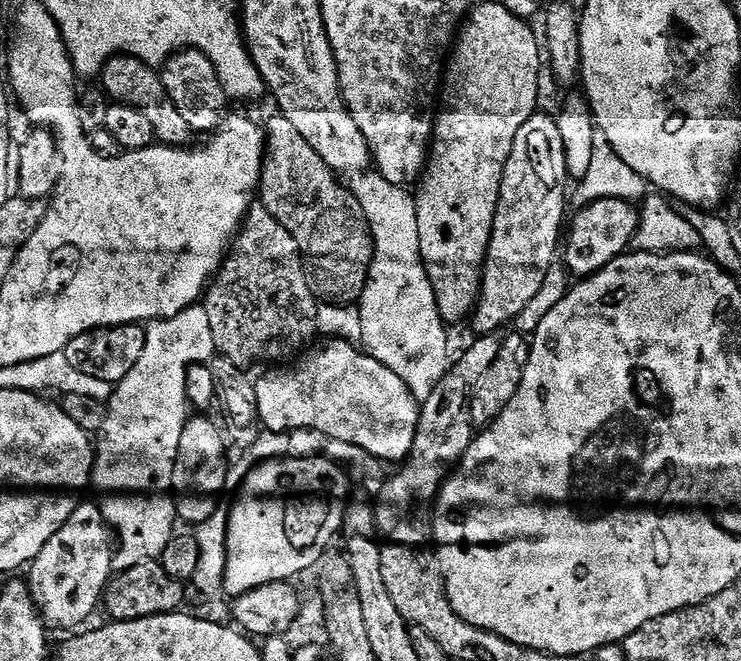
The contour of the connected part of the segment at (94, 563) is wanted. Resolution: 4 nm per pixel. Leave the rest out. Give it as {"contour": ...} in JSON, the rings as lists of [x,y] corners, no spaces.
{"contour":[[[81,502],[76,505],[74,514],[64,523],[62,530],[51,533],[51,536],[40,544],[40,553],[30,565],[30,578],[49,621],[57,620],[58,623],[72,628],[75,624],[82,623],[96,607],[101,607],[104,589],[114,576],[114,532],[110,524],[109,528],[104,521],[104,512],[98,505]]]}

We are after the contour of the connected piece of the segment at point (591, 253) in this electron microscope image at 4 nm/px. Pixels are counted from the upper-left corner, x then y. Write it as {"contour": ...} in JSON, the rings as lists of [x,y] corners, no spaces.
{"contour":[[[604,196],[593,204],[588,204],[576,217],[570,220],[570,231],[566,236],[566,251],[563,263],[576,275],[587,278],[606,267],[611,260],[617,260],[631,249],[632,240],[640,229],[640,212],[635,203]]]}

